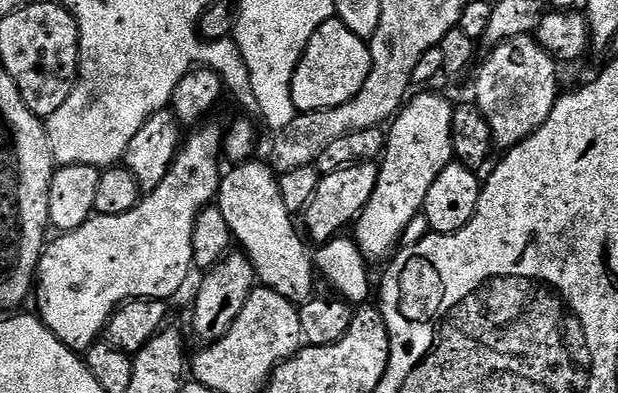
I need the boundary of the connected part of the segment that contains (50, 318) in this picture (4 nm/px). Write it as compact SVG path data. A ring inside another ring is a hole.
M208 123L200 124L198 128L194 130L196 133L193 134L188 141L186 138L186 140L180 144L175 154L175 161L171 165L169 175L165 175L161 187L157 187L151 193L146 194L146 196L140 200L139 205L133 207L133 211L129 211L120 217L92 216L91 220L84 223L81 227L77 227L68 233L59 233L58 236L56 236L56 241L53 242L52 245L50 242L50 244L44 248L43 254L39 256L39 268L33 286L33 301L39 304L39 310L37 310L39 320L42 321L45 327L49 327L49 331L53 331L53 335L57 335L57 339L65 347L76 351L85 351L104 336L107 325L111 322L111 316L113 316L116 309L124 304L124 302L138 301L140 299L168 299L167 297L173 296L174 293L186 283L187 276L193 273L193 227L195 226L195 220L199 212L216 200L221 178L219 159L221 160L221 154L224 152L224 126L207 124Z

